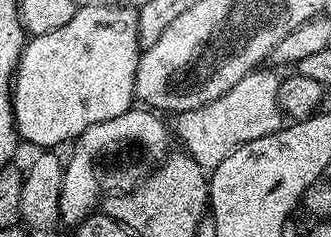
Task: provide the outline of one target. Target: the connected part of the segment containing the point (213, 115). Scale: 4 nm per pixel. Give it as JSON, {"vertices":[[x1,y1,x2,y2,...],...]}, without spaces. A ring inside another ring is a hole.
{"vertices":[[261,66,243,78,239,78,239,82,235,82,235,86,231,86,231,90,227,90,227,94,221,94,219,98,215,98,215,102,207,102,207,106,176,113,176,139,177,136,181,139,180,147,188,152,191,158,195,158,195,162,199,162,201,168,206,170,217,168,219,162,223,162,223,158,227,158,227,154,235,154,235,150,239,150,239,146,247,146,247,142,255,142,255,138,263,138,282,128,283,113,279,106,279,86,282,77,276,76,272,72,274,69,269,68]]}

